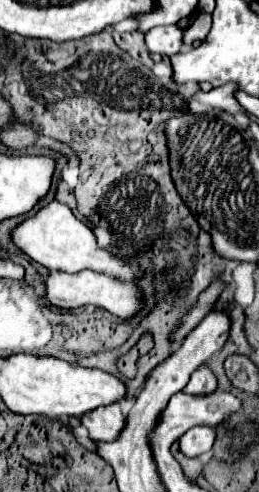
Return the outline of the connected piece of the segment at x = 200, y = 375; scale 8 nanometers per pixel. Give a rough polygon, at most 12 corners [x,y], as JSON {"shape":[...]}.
{"shape":[[197,367],[183,387],[187,395],[211,395],[217,389],[215,375]]}

